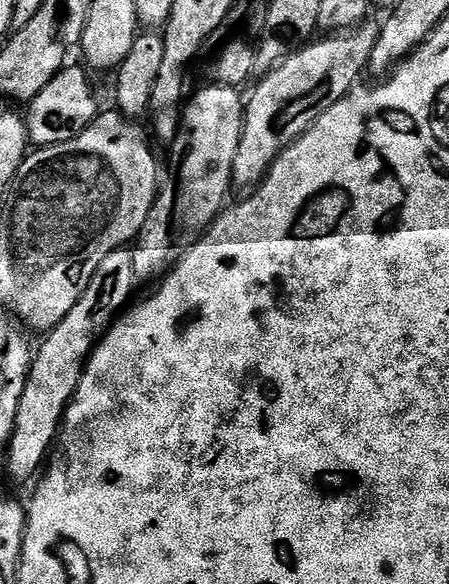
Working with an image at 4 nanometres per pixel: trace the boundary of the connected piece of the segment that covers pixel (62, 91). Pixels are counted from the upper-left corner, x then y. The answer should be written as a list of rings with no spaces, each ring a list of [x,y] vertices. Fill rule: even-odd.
[[[84,67],[81,68],[62,68],[55,78],[51,78],[51,82],[47,82],[47,86],[43,86],[43,90],[39,90],[39,94],[35,94],[33,100],[28,101],[26,108],[29,109],[23,112],[23,119],[25,135],[34,149],[74,140],[99,114],[97,96],[89,85],[90,73]]]

